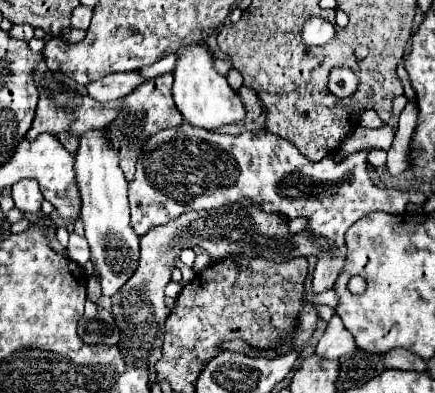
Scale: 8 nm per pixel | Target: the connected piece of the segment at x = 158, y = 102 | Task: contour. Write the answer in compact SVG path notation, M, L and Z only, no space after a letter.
M164 73L152 81L138 85L128 97L124 97L124 109L120 111L118 119L106 127L106 135L120 157L120 169L124 171L126 179L134 177L134 165L142 153L142 145L150 137L150 133L158 133L160 129L178 127L182 123L182 115L178 113L172 101L172 73Z

